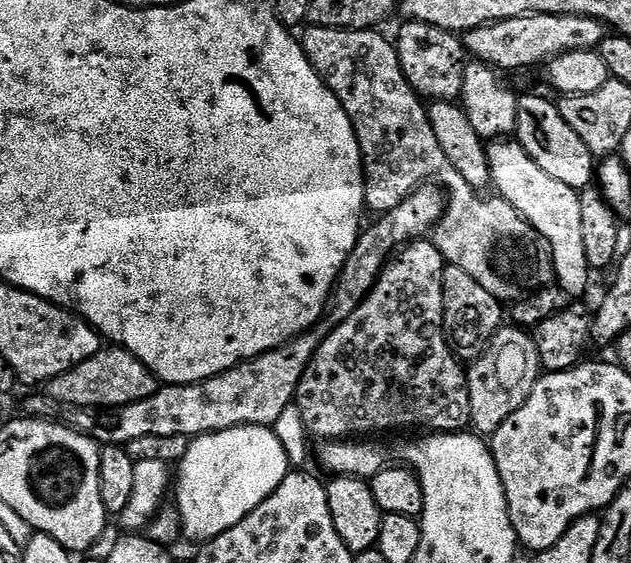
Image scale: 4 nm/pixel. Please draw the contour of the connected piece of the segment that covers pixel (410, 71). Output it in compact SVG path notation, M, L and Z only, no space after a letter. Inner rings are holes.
M406 21L404 25L397 38L395 37L395 45L399 64L413 91L422 99L433 102L452 102L460 99L466 87L467 54L464 41L458 35L435 28L426 22Z

